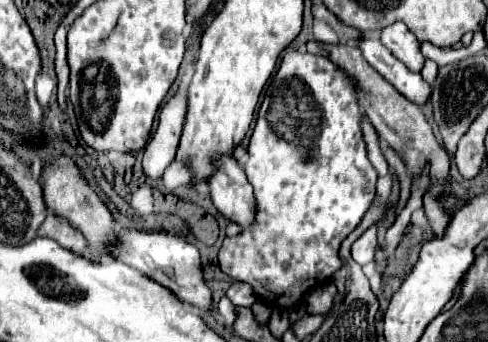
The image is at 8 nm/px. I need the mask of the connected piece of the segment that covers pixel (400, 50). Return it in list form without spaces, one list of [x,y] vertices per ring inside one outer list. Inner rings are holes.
[[[393,23],[381,29],[379,39],[411,71],[421,71],[423,55],[419,53],[419,41],[415,39],[415,35],[411,35],[405,23]]]

